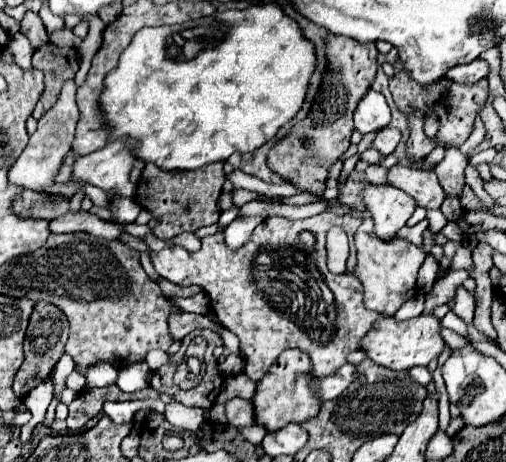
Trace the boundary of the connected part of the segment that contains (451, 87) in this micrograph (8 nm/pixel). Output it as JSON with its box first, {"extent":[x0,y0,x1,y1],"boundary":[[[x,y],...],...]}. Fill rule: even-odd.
{"extent":[390,62,488,160],"boundary":[[[396,62],[394,64],[396,74],[390,78],[390,92],[394,96],[396,106],[408,114],[408,122],[410,122],[410,140],[408,140],[408,156],[412,160],[422,160],[426,154],[430,154],[438,144],[450,144],[450,146],[460,146],[472,132],[472,124],[476,114],[484,108],[486,98],[488,98],[488,80],[480,80],[476,84],[464,86],[464,84],[454,84],[450,80],[440,80],[432,86],[420,86],[418,82],[414,82],[412,78],[408,78],[402,72],[402,64]],[[428,114],[436,114],[438,122],[440,122],[440,130],[438,130],[438,138],[430,140],[422,126]]]}

